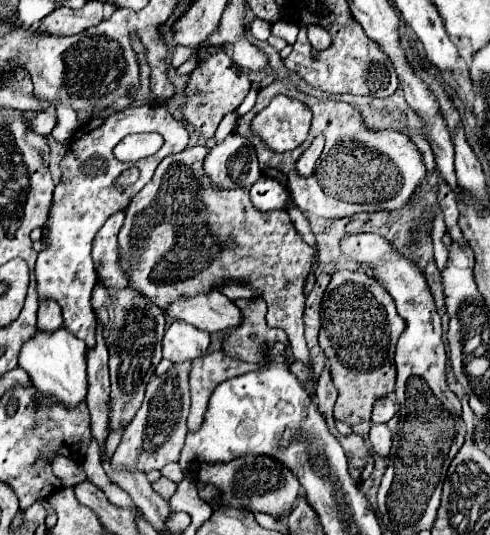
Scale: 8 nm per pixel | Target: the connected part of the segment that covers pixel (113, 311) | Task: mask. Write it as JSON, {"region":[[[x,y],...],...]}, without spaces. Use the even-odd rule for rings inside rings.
{"region":[[[96,286],[92,292],[92,306],[98,320],[104,324],[104,336],[110,352],[110,426],[108,432],[126,428],[144,400],[146,386],[154,376],[158,362],[162,360],[162,336],[164,336],[164,310],[156,308],[150,300],[144,300],[138,292],[124,288],[120,292],[104,292]]]}

